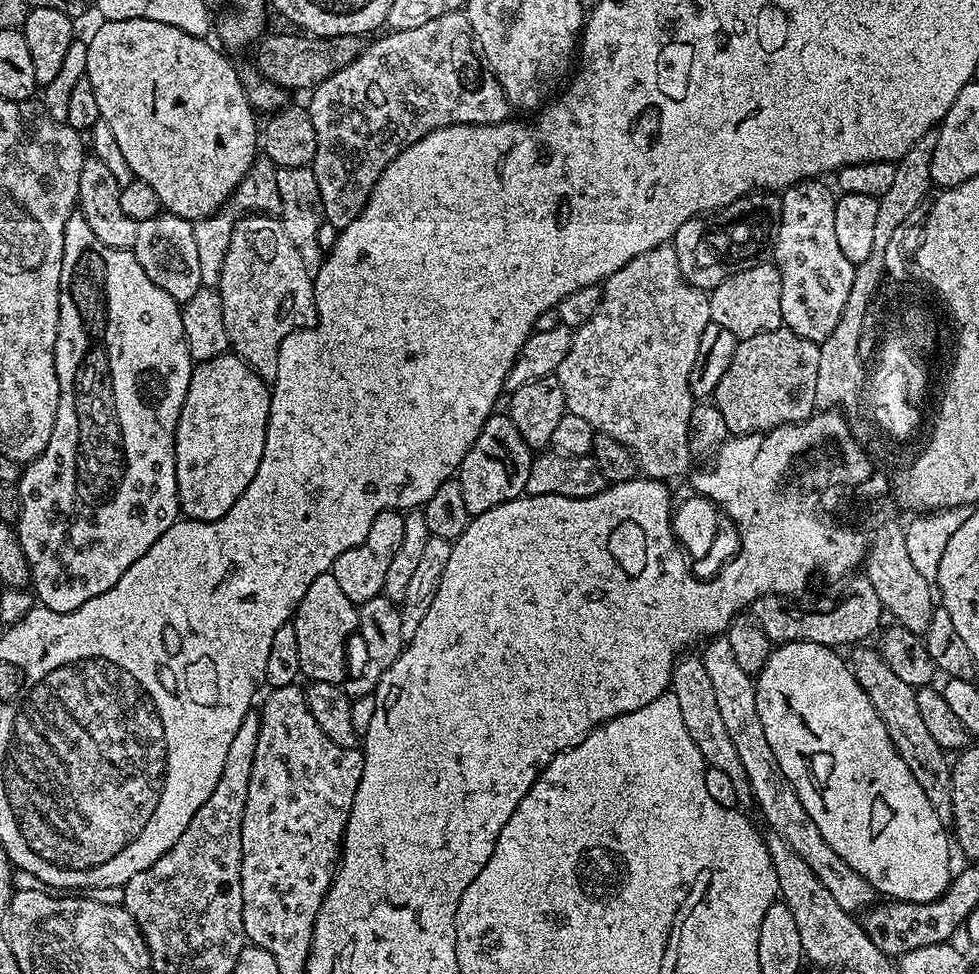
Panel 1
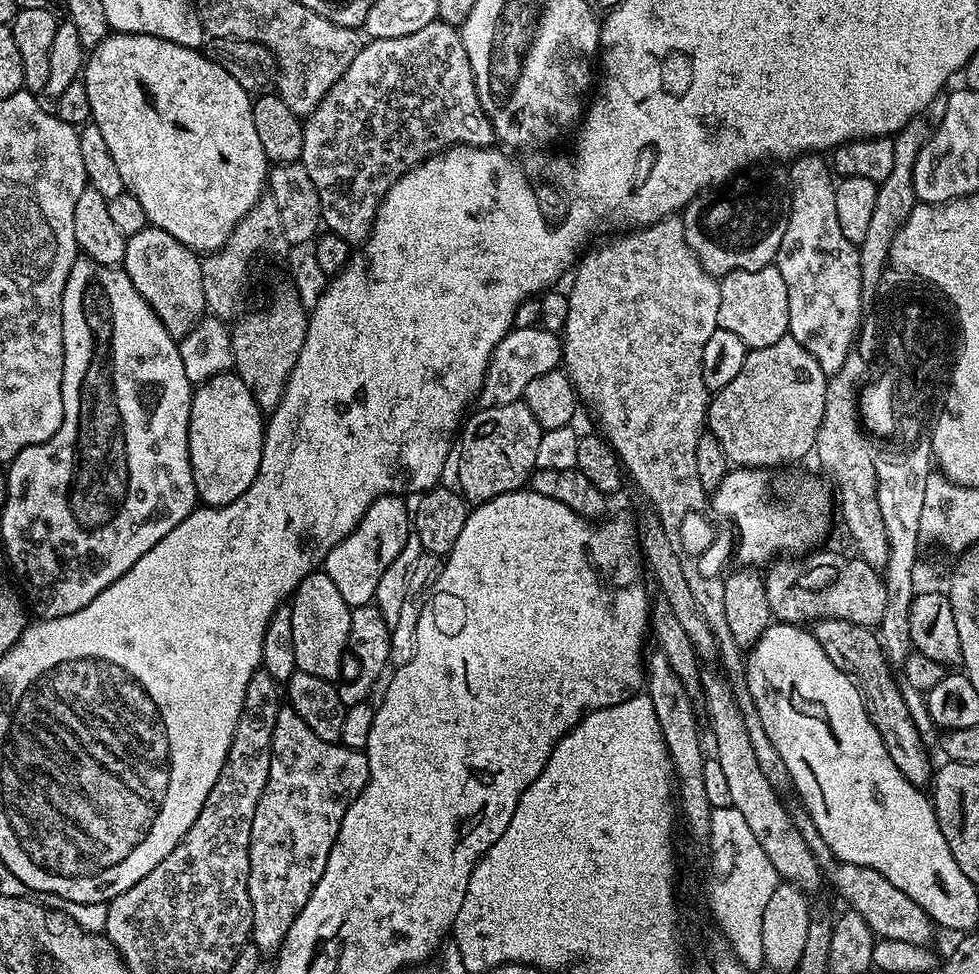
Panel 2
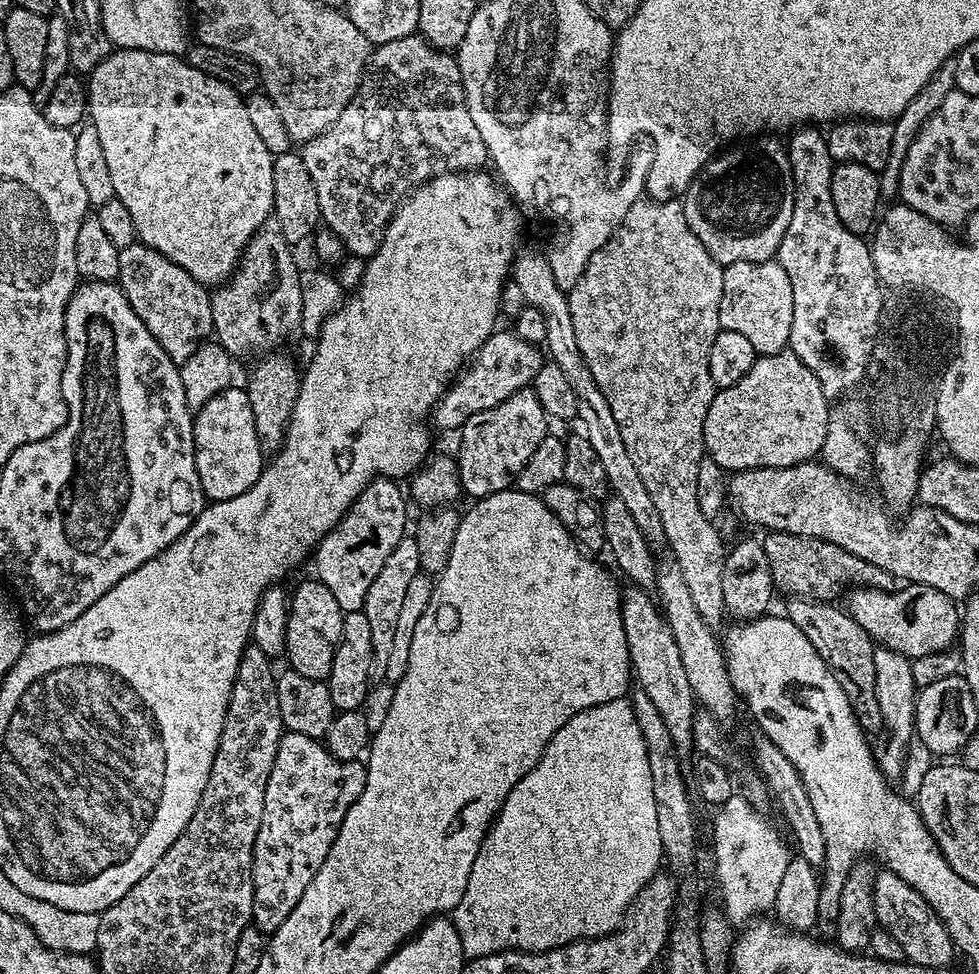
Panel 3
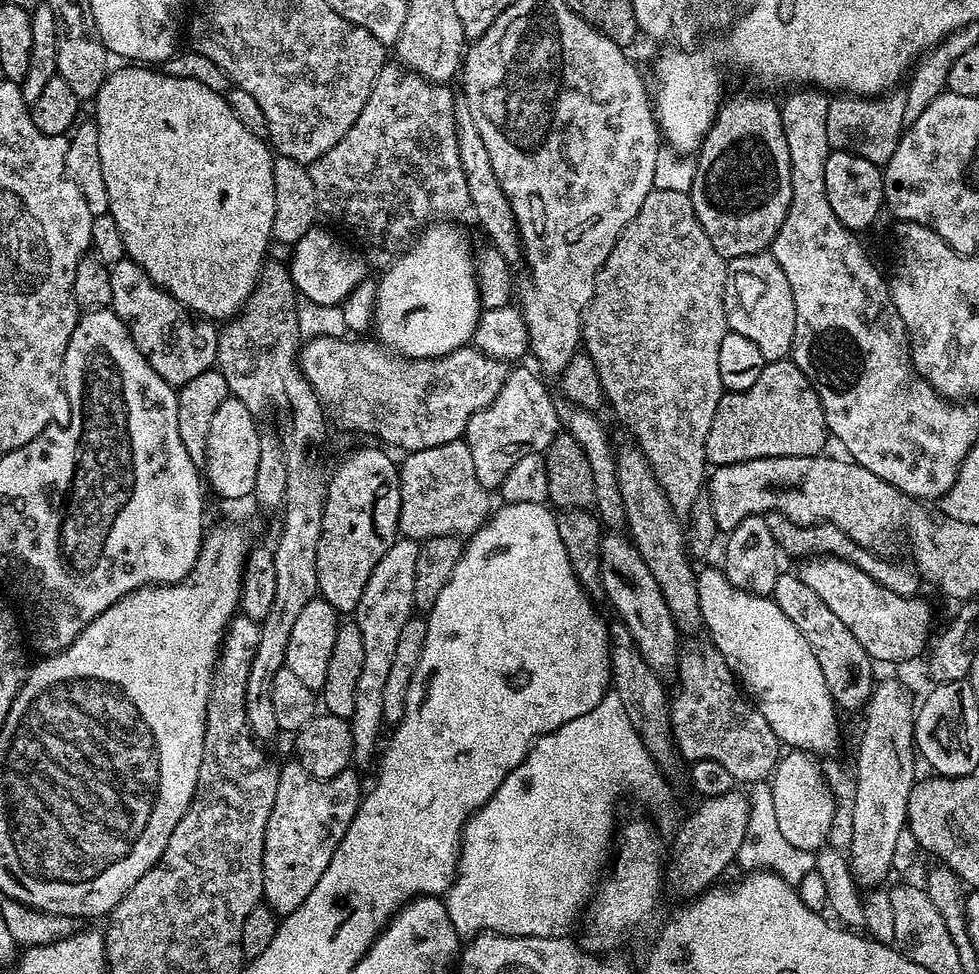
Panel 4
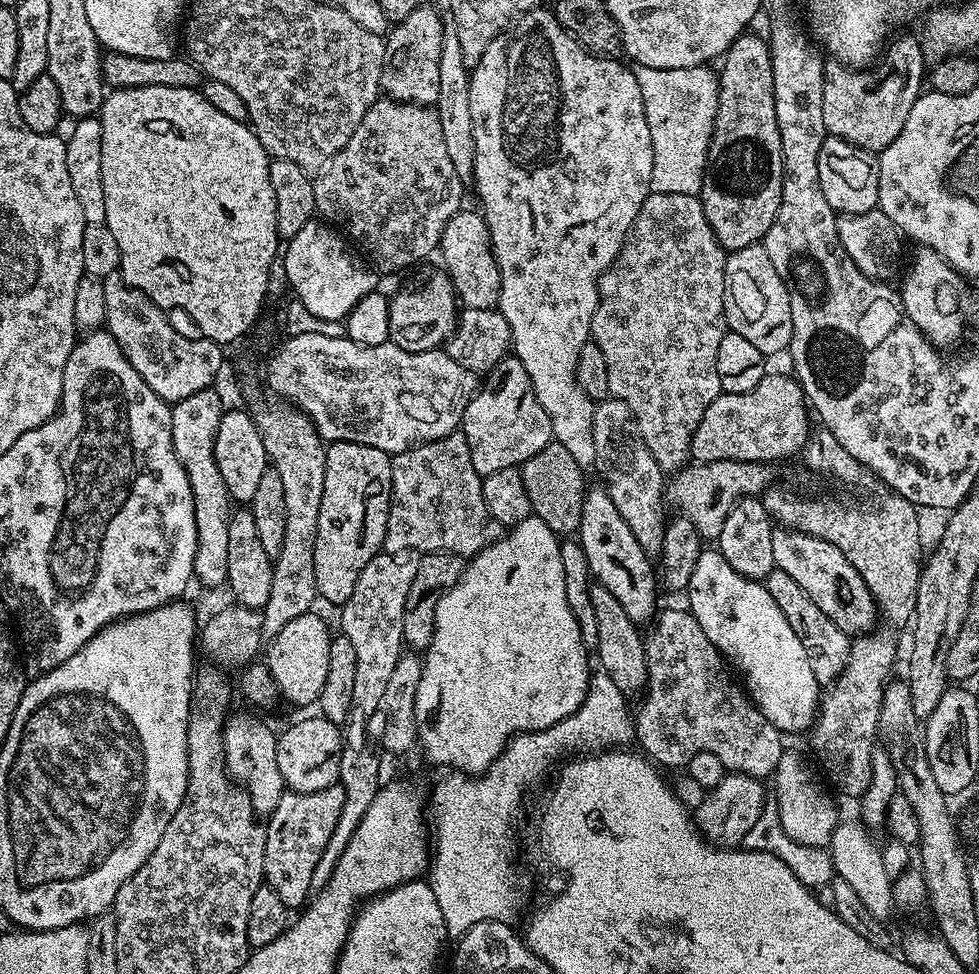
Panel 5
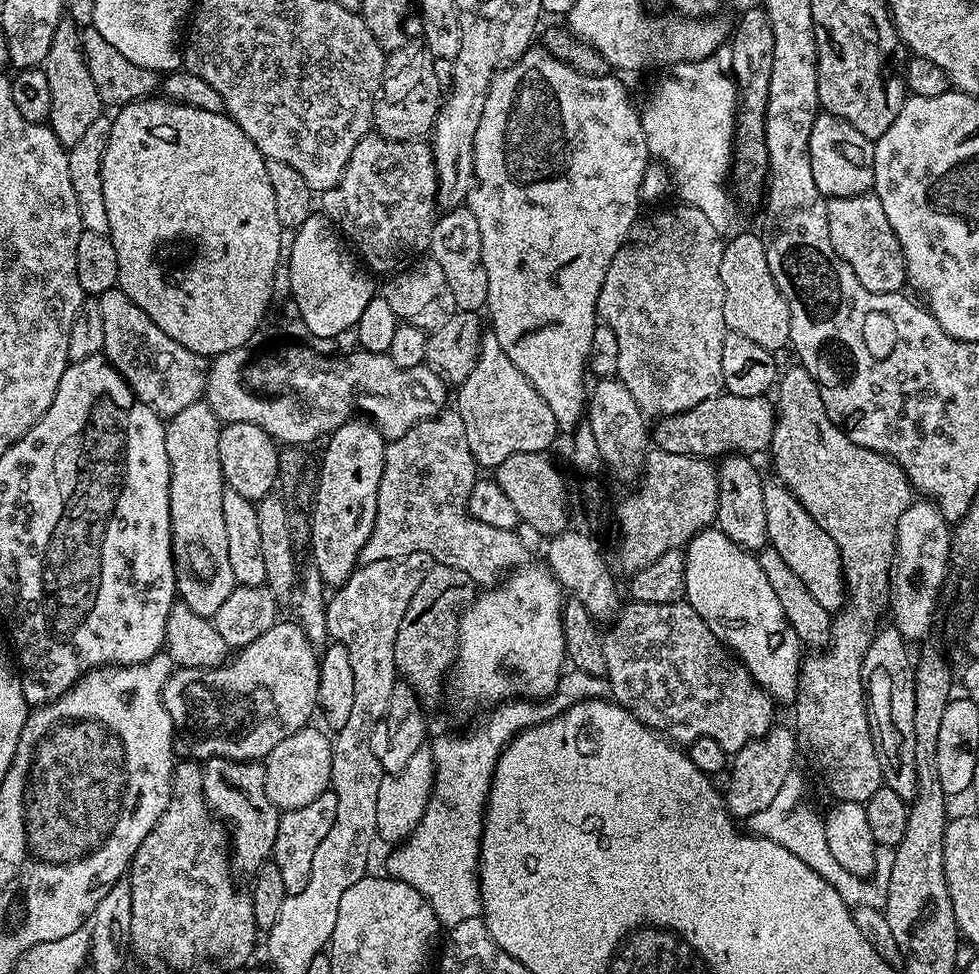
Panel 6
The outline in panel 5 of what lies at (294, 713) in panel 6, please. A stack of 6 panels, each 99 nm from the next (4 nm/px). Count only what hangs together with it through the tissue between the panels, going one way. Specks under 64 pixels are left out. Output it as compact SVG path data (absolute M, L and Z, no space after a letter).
M313 610L306 614L298 614L294 622L289 622L282 634L278 634L267 645L268 658L266 665L272 674L279 691L292 704L312 704L319 701L322 686L326 682L326 666L330 666L330 642L333 629L328 629L328 624Z

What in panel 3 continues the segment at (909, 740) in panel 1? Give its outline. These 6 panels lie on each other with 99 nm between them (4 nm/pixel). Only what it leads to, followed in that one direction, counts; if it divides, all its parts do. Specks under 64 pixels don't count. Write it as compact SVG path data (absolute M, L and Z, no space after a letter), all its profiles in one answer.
M794 596L787 601L786 618L806 634L810 646L818 650L818 654L828 663L829 668L840 679L842 690L846 690L846 698L850 698L852 709L860 720L865 733L880 732L884 727L882 714L879 712L878 697L875 694L874 654L877 645L871 636L854 622L854 618L843 607L835 608L824 600L807 600L805 596Z

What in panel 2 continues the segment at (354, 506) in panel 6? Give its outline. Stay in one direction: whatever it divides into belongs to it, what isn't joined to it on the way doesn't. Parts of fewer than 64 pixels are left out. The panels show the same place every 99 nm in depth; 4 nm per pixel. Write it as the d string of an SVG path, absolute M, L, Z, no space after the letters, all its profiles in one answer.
M397 494L394 496L379 496L372 503L370 510L362 514L356 529L324 559L322 570L334 582L338 594L348 603L351 609L373 603L378 590L378 582L385 572L386 566L398 558L402 546L406 546L406 538L410 534L410 508L404 505L405 497Z

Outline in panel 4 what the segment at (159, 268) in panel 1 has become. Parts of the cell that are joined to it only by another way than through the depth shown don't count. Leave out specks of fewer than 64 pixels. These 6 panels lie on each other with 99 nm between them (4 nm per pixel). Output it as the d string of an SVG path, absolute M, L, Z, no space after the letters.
M127 258L119 260L110 268L110 294L112 295L111 309L120 317L120 321L128 328L136 348L146 358L146 362L163 378L165 382L173 386L179 386L190 382L190 378L196 378L198 374L213 371L218 354L218 338L220 333L213 321L201 319L197 322L186 311L184 305L165 292L159 284L155 284L148 275Z

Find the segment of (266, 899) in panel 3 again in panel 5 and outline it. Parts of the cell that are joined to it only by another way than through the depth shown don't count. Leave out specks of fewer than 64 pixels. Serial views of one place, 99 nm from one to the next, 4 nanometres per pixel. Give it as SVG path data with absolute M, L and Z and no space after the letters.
M339 782L326 786L326 790L313 792L286 790L278 798L278 806L274 806L267 817L268 824L266 820L264 828L264 884L278 894L289 910L299 909L309 899L313 891L314 866L318 866L318 858L322 858L326 842L330 842L330 834L334 834L334 826L345 803L346 794Z

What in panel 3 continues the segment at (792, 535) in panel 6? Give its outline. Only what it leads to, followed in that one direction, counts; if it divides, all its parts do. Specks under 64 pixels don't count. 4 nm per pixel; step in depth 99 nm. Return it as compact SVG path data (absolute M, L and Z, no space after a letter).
M905 583L901 588L904 588L901 592L888 592L892 590L871 586L853 587L847 593L846 611L877 645L897 651L912 660L926 654L949 651L957 643L962 627L962 612L957 601L942 594L942 590L934 590L934 586Z

